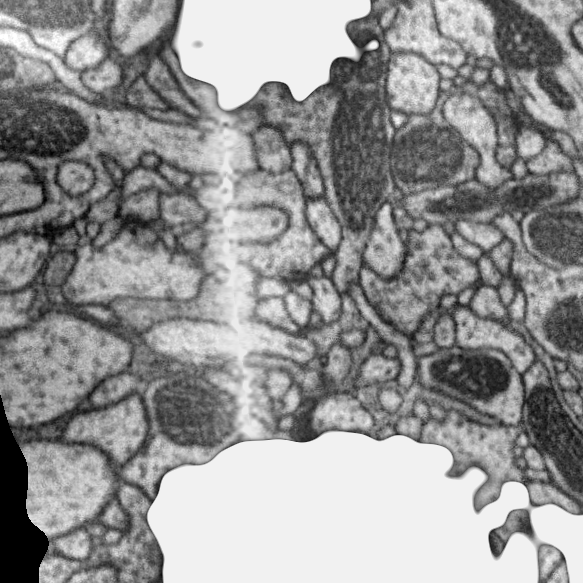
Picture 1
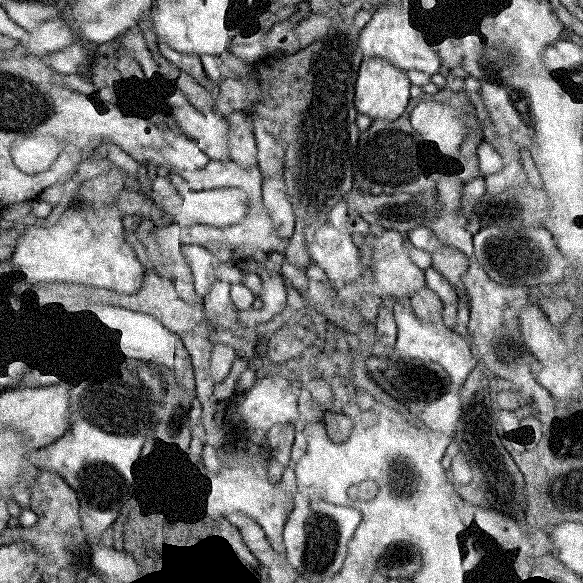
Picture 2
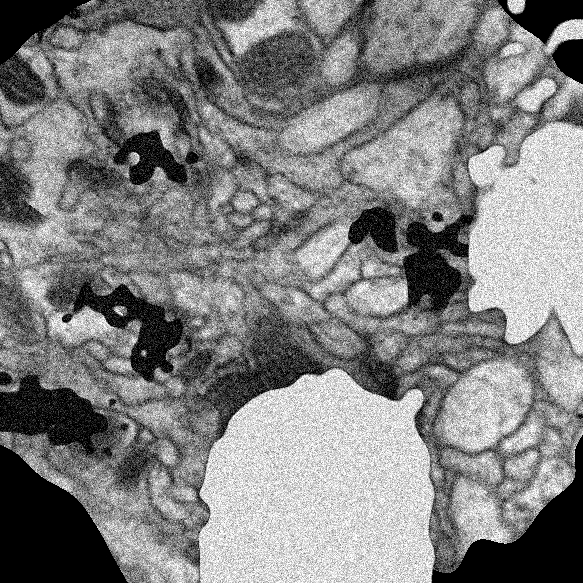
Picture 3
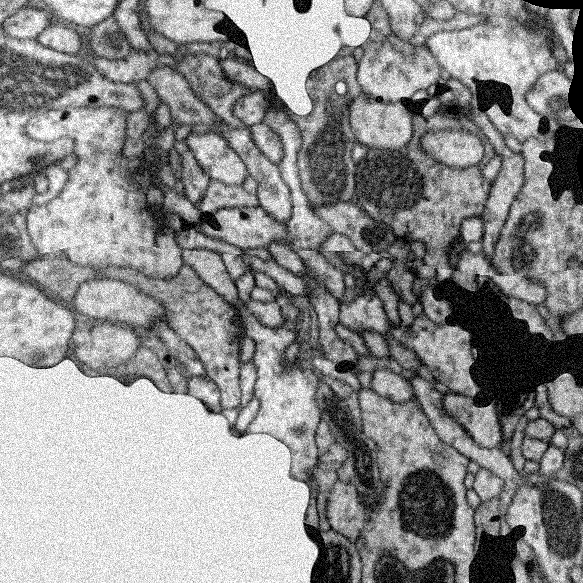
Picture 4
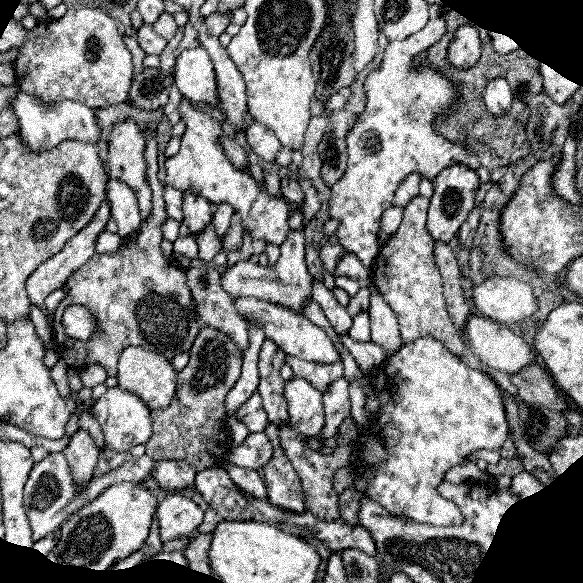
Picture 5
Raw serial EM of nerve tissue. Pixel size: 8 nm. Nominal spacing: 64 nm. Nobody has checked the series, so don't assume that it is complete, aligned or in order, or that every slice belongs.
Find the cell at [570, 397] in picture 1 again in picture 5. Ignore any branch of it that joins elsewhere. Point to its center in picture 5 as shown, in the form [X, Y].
[165, 25]

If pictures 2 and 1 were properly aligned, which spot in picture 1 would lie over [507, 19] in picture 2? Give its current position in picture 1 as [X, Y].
[527, 1]

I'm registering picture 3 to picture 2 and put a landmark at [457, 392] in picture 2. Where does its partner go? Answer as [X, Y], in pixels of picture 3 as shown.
[41, 301]

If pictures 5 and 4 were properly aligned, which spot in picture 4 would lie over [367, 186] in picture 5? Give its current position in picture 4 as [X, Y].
[285, 389]

